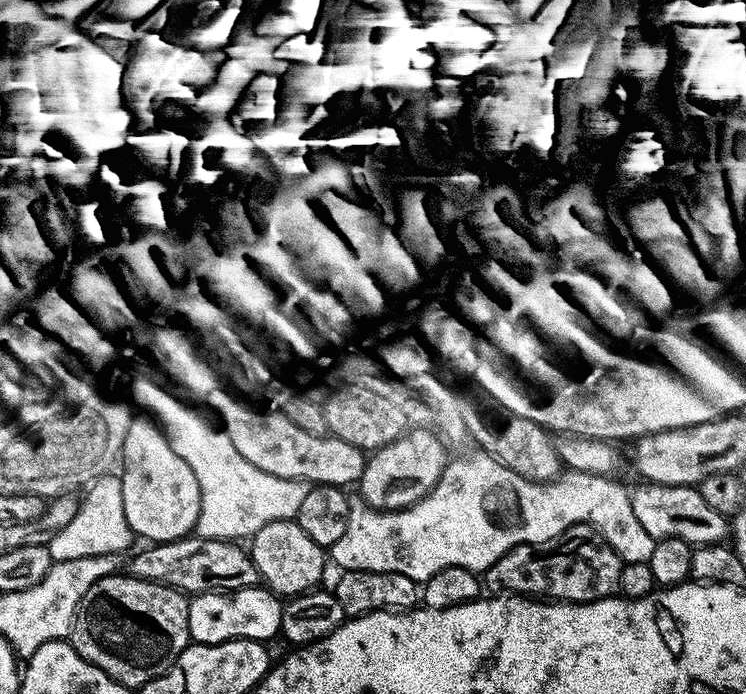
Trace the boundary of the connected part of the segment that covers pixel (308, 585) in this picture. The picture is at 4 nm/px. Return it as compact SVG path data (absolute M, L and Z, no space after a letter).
M295 520L266 522L266 526L262 526L262 530L258 530L250 538L250 544L252 544L250 555L261 581L266 585L269 592L274 592L281 598L301 596L304 592L313 591L319 585L316 583L324 576L325 549L320 548L318 542L314 542L314 538L310 538L310 534L306 534L306 530L302 530L302 526L298 526Z

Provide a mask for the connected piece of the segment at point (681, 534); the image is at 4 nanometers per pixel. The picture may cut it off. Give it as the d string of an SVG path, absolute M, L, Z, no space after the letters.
M647 482L639 486L641 488L633 487L630 492L634 514L638 522L642 522L646 534L650 534L656 541L666 538L682 538L682 542L699 546L719 544L729 535L729 521L708 505L706 498L702 498L699 487L662 486Z

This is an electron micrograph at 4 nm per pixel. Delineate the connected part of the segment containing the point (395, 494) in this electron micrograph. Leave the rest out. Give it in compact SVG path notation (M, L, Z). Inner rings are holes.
M409 427L404 435L377 448L367 457L358 481L358 495L380 512L400 512L417 504L423 496L430 494L430 490L434 490L449 459L449 451L433 432L425 428Z

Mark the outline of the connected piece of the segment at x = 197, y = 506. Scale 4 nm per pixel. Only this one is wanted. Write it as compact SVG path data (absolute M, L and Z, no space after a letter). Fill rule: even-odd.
M144 414L133 415L126 430L122 453L124 472L119 473L122 484L122 503L130 530L144 542L165 544L167 540L181 540L202 520L202 501L198 478L186 466L164 437L164 430L155 419Z

